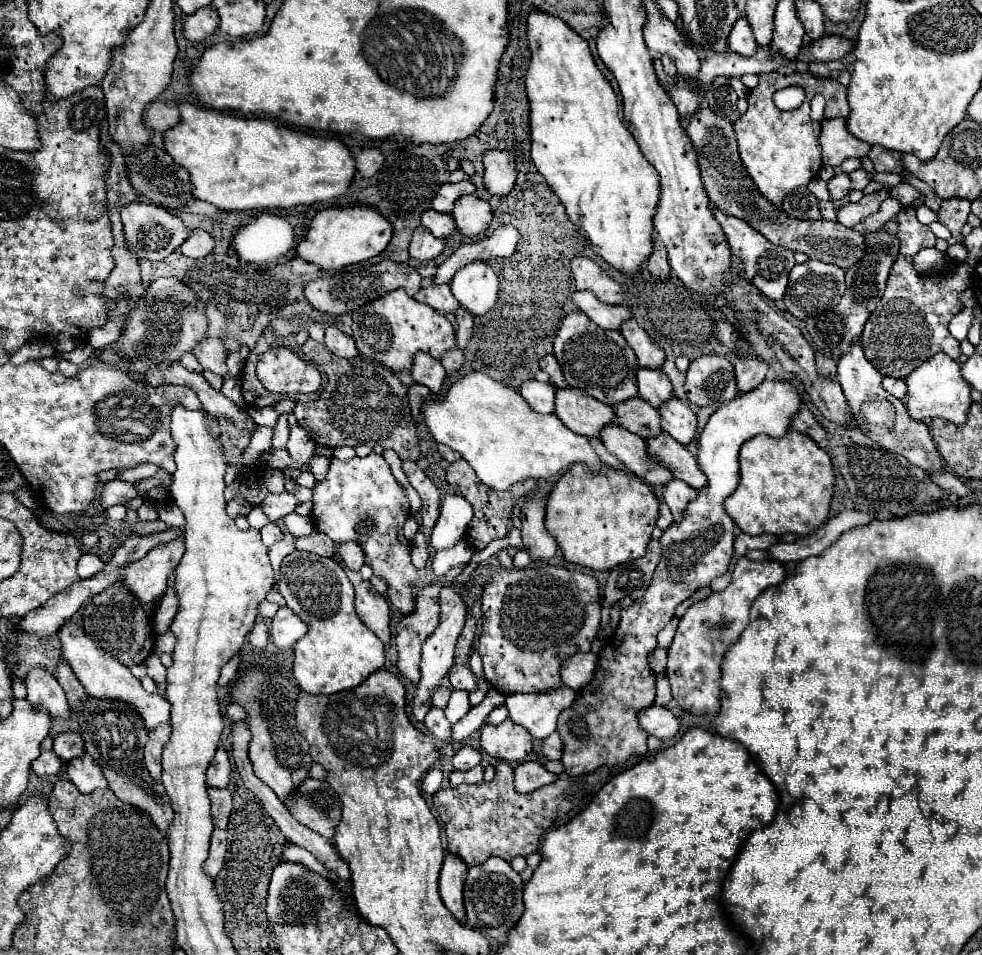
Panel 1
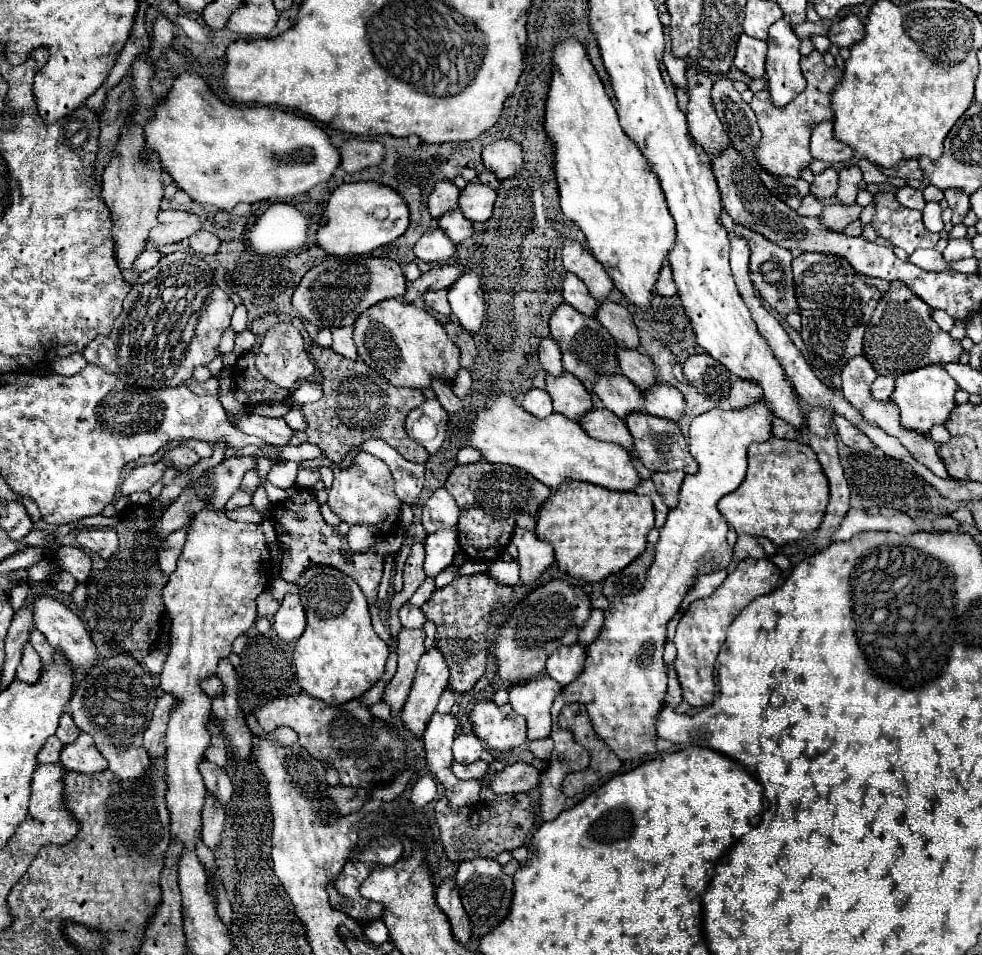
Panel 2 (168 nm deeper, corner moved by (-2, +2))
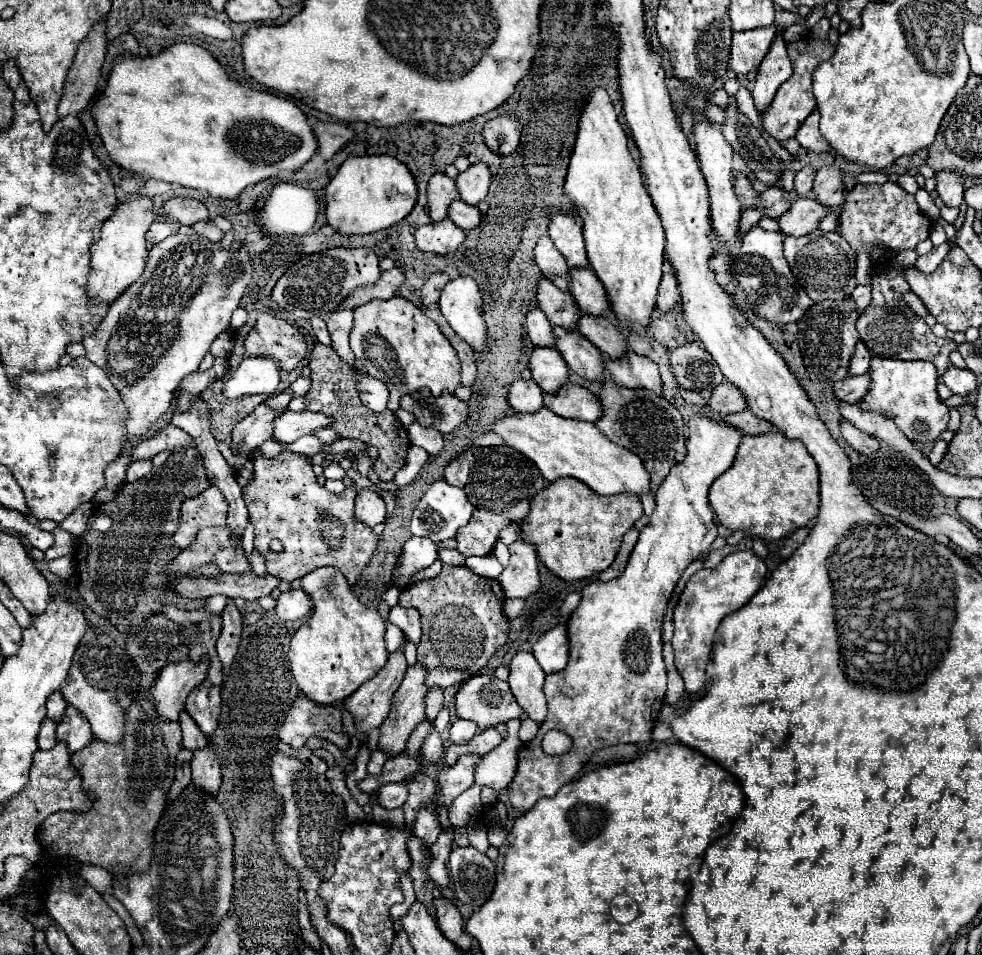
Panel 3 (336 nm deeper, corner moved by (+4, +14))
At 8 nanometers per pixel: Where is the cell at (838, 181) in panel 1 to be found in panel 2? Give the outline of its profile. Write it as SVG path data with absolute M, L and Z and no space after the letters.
M826 168L822 174L816 174L814 182L810 184L810 192L818 200L826 200L834 196L836 190L838 190L838 172L834 168Z

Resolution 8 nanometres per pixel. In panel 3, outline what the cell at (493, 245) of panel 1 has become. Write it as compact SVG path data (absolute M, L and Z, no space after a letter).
M394 266L392 270L386 270L382 272L380 280L376 284L372 284L372 288L360 288L360 292L356 292L356 296L350 296L344 306L348 308L356 308L360 304L366 304L374 298L380 298L380 300L388 300L392 296L398 294L400 286L406 282L406 272L400 268L400 266Z

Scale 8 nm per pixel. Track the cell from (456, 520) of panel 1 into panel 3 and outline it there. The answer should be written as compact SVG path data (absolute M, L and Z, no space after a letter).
M412 536L402 546L402 560L400 560L400 566L396 568L400 578L394 580L394 584L396 586L406 586L410 574L428 568L436 560L438 560L438 546L428 536L424 536L424 538Z

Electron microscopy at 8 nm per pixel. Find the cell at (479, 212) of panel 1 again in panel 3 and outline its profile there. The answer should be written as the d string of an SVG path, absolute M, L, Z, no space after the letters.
M478 162L472 164L466 172L460 172L456 178L456 186L460 192L460 200L464 200L470 206L476 206L482 202L490 188L490 170L486 164Z

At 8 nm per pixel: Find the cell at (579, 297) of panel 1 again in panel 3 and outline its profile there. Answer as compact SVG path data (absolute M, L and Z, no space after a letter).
M548 236L540 238L540 242L534 248L534 256L536 256L536 264L540 266L544 278L554 282L560 290L568 292L570 268L566 266L564 256L556 250L556 246L552 244L552 240Z

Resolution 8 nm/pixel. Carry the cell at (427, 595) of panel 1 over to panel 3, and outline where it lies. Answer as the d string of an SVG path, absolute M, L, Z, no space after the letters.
M402 644L400 650L388 656L386 666L380 668L380 672L372 680L364 682L364 686L360 686L350 698L344 700L344 706L352 712L354 722L364 732L378 728L388 716L392 694L400 686L406 668L408 664L404 658L404 644Z

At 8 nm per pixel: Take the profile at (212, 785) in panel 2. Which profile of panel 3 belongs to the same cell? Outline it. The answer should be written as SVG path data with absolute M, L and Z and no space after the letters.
M188 712L180 714L180 726L182 726L182 746L196 752L202 748L208 748L208 738L202 734L202 730L196 726L196 722L188 716Z

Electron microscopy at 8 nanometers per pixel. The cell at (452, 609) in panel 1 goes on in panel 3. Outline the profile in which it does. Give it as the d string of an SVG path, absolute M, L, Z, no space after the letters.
M416 662L406 670L402 684L392 698L392 710L380 726L382 736L378 742L378 746L390 756L398 756L416 726L426 720L424 698L430 690L426 686L426 676L428 670L420 662Z

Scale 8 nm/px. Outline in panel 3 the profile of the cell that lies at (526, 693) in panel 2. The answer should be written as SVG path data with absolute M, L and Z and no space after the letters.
M518 652L512 658L508 676L510 690L524 714L538 724L546 718L546 698L542 692L544 678L544 670L530 652Z

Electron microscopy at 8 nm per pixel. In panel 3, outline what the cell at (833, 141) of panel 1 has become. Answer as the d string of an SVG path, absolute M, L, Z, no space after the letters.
M814 110L806 120L804 124L800 126L798 134L796 134L796 140L800 142L802 148L806 150L812 150L812 152L828 152L830 146L826 144L826 138L820 134L818 130L818 120L820 120L820 112Z

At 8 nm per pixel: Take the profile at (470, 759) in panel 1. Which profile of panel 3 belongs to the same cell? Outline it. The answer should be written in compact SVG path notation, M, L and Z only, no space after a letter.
M458 718L458 720L450 726L450 742L452 742L452 744L466 744L476 732L478 732L476 724Z

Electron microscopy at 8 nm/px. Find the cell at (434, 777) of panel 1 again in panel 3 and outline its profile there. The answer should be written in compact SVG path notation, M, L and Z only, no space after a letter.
M406 782L386 784L378 792L378 804L382 804L384 808L390 808L390 810L404 806L406 798L408 798L408 786L406 786Z

